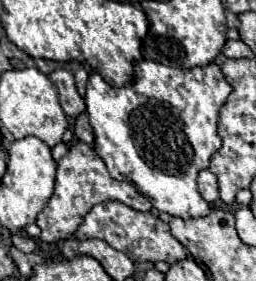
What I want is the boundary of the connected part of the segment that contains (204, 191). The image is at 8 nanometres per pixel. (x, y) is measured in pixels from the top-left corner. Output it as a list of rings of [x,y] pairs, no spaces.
[[[201,170],[199,172],[199,176],[197,176],[197,188],[199,188],[199,194],[203,196],[203,200],[207,200],[207,204],[215,204],[219,200],[217,178],[209,170]]]

